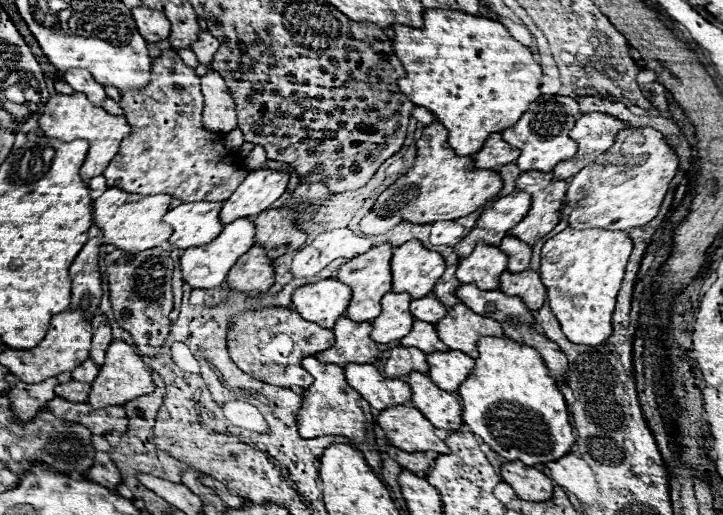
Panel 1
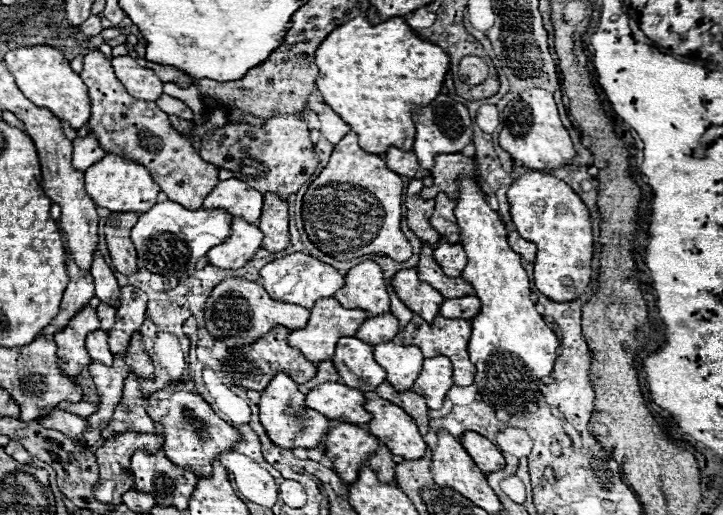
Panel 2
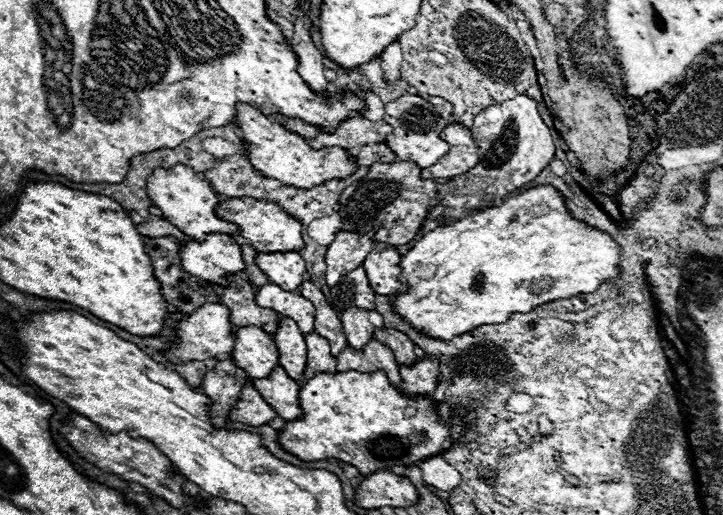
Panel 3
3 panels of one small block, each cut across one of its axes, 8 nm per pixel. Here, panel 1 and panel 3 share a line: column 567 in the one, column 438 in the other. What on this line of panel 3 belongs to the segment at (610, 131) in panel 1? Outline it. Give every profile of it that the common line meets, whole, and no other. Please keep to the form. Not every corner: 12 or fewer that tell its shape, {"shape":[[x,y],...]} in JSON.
{"shape":[[448,126],[452,146],[424,180],[454,178],[478,166],[480,150],[466,126]]}

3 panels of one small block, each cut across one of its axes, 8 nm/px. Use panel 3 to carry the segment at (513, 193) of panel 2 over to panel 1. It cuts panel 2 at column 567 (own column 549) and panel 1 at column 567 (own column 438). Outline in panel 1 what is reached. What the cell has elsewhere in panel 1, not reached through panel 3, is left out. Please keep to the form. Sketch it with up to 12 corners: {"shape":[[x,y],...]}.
{"shape":[[568,226],[540,278],[570,342],[598,346],[632,240]]}

